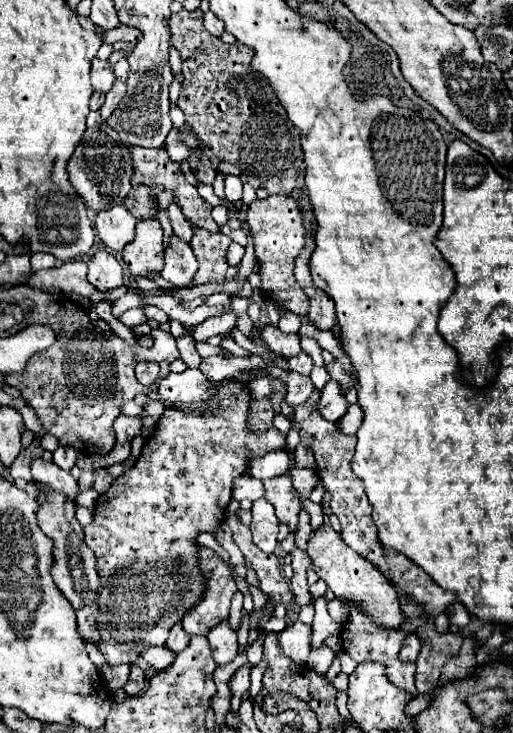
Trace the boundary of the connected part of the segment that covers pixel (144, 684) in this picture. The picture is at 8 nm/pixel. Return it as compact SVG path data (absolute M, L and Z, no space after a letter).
M131 666L129 682L125 684L125 694L127 696L137 696L139 692L145 692L149 688L147 676L139 666Z

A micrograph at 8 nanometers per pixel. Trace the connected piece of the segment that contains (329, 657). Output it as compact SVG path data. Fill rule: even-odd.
M321 646L317 650L311 650L307 666L323 676L329 670L329 666L333 664L333 660L335 660L335 652L331 648L327 648L327 646Z

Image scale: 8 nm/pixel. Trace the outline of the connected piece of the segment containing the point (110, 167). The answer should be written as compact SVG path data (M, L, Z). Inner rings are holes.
M107 124L87 128L83 134L83 140L75 148L69 164L67 164L69 180L77 194L87 202L87 206L95 212L101 212L103 208L111 208L113 204L123 204L125 196L131 192L131 158L129 148L119 142L119 136L113 128Z

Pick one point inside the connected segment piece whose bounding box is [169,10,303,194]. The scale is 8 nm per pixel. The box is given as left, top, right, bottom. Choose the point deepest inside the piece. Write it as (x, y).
(233, 109)

